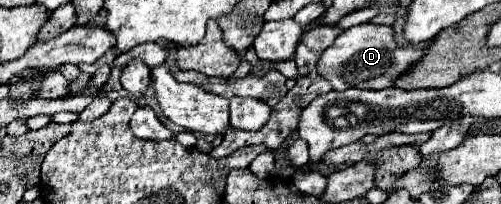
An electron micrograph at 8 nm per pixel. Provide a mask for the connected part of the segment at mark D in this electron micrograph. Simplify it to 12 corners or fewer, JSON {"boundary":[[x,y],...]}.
{"boundary":[[393,27],[343,31],[317,63],[335,91],[387,89],[425,55]]}

